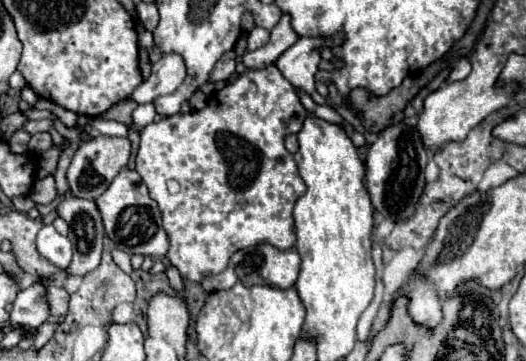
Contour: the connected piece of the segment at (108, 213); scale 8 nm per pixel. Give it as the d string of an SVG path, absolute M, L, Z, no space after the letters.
M122 168L122 172L118 172L118 176L108 186L108 190L102 196L98 196L96 206L102 214L106 234L116 244L118 250L124 250L128 254L152 256L152 258L162 258L166 254L166 248L170 246L170 242L162 228L158 206L150 198L146 184L142 182L136 170Z

